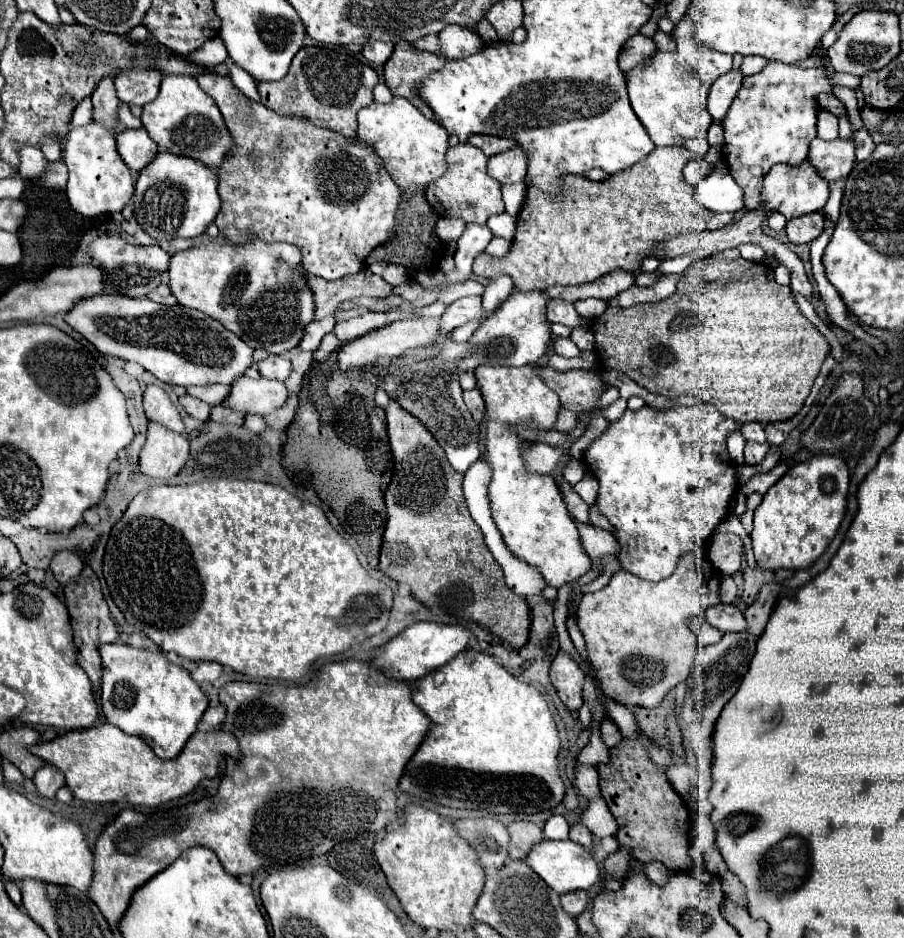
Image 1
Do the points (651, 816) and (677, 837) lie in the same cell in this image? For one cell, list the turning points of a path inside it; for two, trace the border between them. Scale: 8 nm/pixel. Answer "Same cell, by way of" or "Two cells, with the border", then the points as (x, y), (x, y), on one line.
Same cell, by way of (661, 834)

